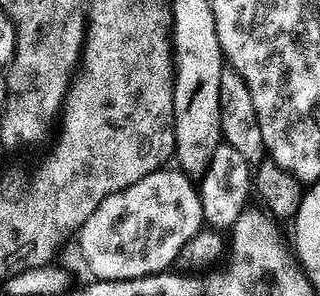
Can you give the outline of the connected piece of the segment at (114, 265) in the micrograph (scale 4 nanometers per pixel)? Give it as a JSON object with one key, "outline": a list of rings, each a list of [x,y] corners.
{"outline":[[[179,169],[151,171],[146,177],[134,181],[118,193],[110,193],[86,217],[78,232],[80,255],[93,271],[97,280],[137,279],[147,275],[158,275],[169,270],[180,258],[180,251],[192,237],[205,226],[202,201],[197,184]]]}

